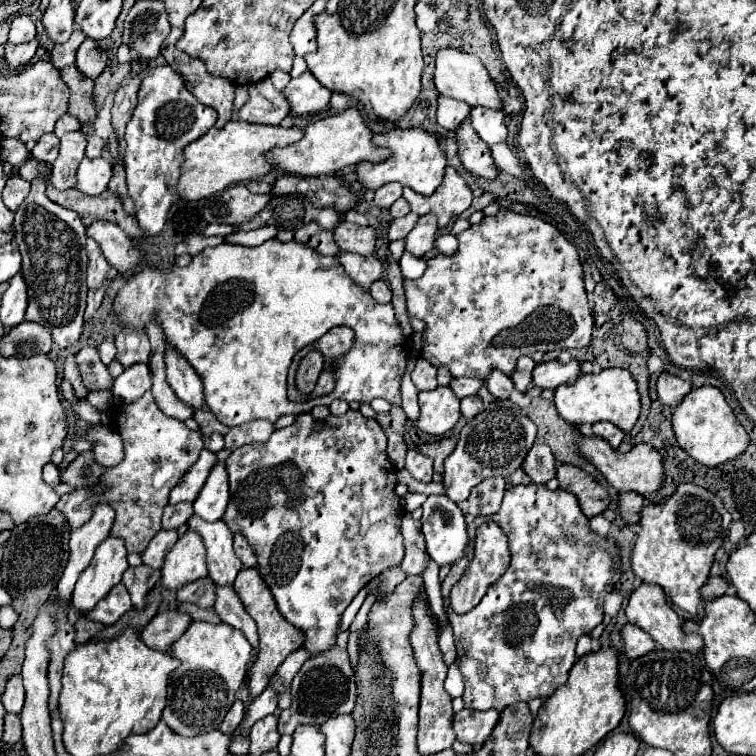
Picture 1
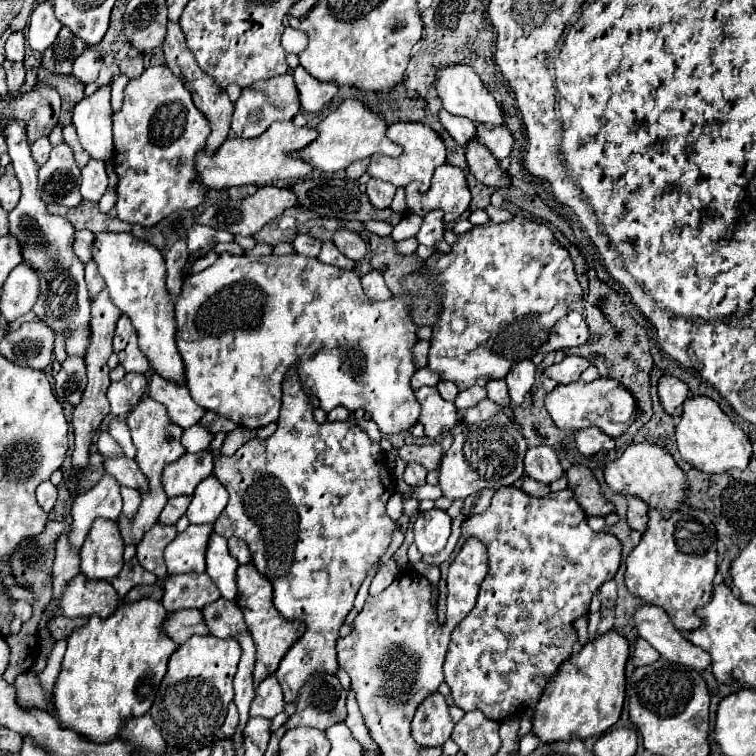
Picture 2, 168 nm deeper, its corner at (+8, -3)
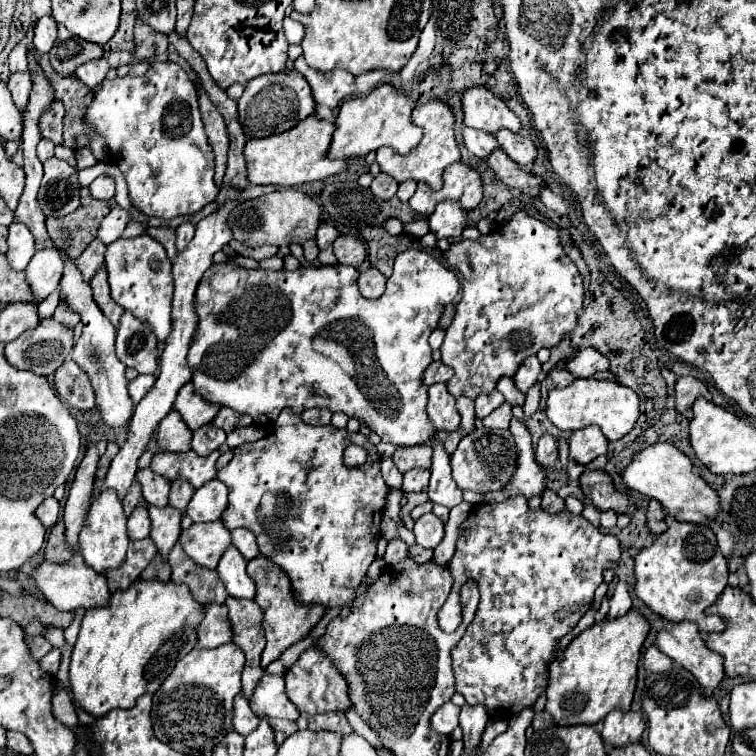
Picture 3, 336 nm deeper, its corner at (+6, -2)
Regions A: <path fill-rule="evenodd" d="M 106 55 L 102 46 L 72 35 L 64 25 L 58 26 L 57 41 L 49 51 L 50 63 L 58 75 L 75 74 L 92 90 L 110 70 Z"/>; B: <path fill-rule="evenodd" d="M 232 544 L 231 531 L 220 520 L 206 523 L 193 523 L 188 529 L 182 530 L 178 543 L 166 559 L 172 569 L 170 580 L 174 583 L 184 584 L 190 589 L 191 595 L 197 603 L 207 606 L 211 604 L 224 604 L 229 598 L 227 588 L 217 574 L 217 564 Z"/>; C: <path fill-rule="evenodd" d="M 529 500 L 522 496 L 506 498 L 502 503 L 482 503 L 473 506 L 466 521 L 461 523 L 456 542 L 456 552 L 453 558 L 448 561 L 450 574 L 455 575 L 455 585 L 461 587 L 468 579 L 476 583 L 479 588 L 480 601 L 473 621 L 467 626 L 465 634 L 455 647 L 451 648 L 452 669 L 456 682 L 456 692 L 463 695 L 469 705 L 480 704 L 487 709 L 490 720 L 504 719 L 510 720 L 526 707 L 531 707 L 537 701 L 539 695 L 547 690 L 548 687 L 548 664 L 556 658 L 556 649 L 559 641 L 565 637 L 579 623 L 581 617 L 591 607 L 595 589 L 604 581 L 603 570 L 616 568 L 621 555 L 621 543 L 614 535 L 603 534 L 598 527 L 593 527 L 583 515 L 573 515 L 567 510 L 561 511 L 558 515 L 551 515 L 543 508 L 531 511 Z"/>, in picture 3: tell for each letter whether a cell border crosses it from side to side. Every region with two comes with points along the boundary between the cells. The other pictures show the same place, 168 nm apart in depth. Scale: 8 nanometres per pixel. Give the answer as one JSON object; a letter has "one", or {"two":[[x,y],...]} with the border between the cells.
{"A":{"two":[[105,56],[83,62],[74,71],[75,73]]},"B":{"two":[[178,542],[192,560],[201,566],[215,570]]},"C":"one"}

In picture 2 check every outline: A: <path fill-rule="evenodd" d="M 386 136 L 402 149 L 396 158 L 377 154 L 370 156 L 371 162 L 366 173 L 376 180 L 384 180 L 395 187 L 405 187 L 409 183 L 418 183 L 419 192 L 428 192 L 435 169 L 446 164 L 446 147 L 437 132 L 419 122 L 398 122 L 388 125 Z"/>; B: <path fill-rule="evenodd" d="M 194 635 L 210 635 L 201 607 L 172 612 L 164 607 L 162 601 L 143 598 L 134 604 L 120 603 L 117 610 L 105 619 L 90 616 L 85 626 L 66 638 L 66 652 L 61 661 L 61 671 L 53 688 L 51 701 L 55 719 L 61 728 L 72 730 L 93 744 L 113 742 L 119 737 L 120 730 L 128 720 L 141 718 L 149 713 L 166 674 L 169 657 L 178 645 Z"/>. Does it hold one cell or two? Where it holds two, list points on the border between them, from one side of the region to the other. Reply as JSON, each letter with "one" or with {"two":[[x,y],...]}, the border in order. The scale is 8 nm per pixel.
{"A":"one","B":{"two":[[169,610],[159,630],[178,644]]}}

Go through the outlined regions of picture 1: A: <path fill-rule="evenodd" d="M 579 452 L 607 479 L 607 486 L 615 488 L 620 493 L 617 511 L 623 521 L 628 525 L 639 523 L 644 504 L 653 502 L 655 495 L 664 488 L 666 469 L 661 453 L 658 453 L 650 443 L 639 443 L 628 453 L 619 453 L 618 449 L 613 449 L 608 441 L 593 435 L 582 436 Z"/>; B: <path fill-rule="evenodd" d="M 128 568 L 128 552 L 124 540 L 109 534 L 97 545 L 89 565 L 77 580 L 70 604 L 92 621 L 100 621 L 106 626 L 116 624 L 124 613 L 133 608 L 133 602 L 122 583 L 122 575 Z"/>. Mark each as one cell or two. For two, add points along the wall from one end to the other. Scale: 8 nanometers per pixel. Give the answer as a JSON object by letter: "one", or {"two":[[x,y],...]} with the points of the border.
{"A":{"two":[[620,494],[623,491],[637,492],[647,501]]},"B":{"two":[[121,582],[118,582],[83,615]]}}

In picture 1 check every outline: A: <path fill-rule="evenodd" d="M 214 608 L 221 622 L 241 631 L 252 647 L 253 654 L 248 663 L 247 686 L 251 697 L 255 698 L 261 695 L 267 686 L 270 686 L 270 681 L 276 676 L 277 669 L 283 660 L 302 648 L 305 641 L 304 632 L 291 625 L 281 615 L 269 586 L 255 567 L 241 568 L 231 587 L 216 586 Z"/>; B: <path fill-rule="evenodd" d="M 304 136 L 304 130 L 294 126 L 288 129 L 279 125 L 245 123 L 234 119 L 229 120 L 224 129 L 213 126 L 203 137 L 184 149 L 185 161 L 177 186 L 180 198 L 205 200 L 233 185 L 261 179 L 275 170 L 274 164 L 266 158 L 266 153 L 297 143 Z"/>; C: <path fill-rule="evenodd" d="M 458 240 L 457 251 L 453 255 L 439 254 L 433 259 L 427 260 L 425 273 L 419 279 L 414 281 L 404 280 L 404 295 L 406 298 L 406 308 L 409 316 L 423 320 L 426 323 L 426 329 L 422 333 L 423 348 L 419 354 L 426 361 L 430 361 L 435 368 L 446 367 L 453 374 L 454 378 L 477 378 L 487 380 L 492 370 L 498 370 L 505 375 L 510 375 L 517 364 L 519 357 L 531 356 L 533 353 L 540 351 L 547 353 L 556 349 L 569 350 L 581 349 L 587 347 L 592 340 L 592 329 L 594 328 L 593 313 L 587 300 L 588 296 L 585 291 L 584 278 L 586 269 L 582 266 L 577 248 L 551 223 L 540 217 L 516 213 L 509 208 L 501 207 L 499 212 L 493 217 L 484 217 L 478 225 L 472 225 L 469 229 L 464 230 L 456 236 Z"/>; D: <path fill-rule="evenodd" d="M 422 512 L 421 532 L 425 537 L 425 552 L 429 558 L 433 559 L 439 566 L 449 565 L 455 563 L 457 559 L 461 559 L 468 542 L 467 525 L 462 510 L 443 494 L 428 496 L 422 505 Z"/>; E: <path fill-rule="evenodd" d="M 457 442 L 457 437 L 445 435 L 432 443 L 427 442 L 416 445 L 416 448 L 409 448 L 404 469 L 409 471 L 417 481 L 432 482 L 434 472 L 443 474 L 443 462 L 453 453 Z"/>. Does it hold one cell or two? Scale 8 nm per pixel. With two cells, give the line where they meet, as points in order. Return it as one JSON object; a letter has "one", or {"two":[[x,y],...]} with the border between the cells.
{"A":{"two":[[232,585],[234,592],[256,625],[258,652],[250,666],[250,670]]},"B":"one","C":"one","D":"one","E":{"two":[[416,448],[418,452],[425,454],[433,461],[434,471]]}}

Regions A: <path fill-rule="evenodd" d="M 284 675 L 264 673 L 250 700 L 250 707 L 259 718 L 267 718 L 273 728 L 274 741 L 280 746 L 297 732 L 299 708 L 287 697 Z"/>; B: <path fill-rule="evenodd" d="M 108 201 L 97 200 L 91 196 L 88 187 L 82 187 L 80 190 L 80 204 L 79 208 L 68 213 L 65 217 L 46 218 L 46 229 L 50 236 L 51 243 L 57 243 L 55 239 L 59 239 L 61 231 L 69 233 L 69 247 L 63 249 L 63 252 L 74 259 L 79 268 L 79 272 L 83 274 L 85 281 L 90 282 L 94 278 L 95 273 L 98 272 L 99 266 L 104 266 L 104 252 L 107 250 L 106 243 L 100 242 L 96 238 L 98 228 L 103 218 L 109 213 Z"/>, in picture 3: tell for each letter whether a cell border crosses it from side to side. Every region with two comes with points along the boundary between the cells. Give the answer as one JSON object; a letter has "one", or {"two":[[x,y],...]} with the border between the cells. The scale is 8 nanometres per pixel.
{"A":{"two":[[267,718],[280,717],[295,722]]},"B":{"two":[[96,238],[84,249],[74,260]]}}

